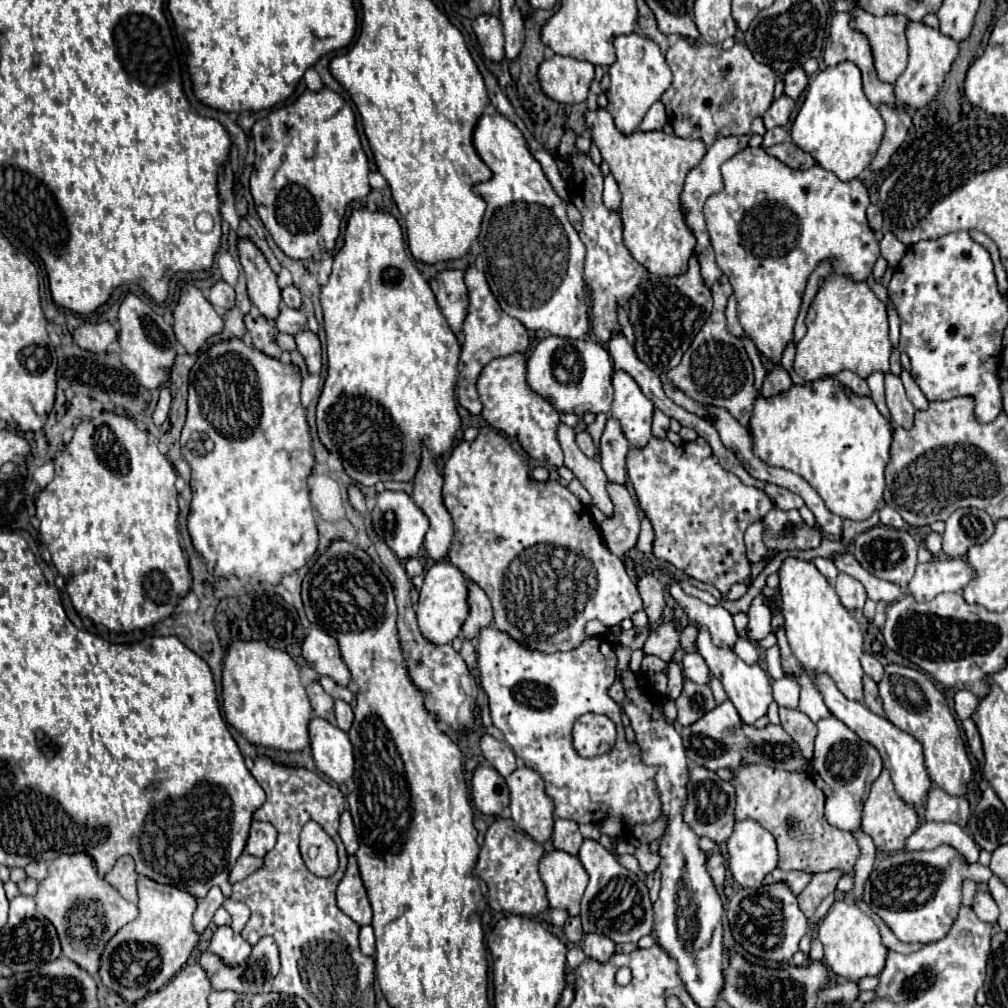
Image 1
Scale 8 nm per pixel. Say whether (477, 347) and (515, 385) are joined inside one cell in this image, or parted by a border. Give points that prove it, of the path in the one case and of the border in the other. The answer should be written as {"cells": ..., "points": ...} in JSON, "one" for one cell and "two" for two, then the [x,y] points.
{"cells":"two","points":[[481,415],[482,402],[476,385],[485,366],[496,359],[506,358],[518,353],[527,354]]}

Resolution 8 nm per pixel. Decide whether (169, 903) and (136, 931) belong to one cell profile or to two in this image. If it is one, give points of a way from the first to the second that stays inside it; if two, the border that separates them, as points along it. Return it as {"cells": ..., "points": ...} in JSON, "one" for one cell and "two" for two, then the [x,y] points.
{"cells":"one","points":[[161,927]]}

